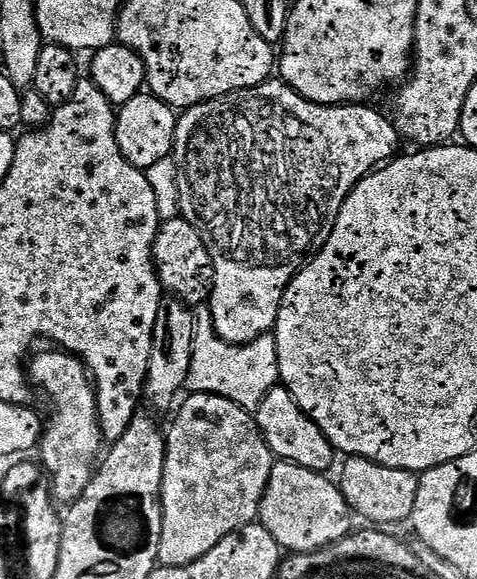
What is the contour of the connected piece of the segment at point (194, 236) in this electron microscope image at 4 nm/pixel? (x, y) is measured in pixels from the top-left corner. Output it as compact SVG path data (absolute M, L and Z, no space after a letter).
M182 215L160 224L159 235L155 240L155 267L164 290L178 300L199 307L210 298L215 286L215 264L211 252L203 236Z

